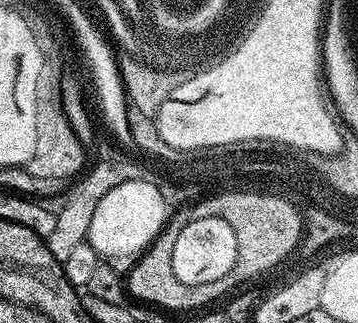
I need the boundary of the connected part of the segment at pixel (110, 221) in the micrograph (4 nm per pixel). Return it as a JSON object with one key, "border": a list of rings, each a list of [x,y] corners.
{"border":[[[123,181],[119,187],[113,187],[113,191],[109,191],[109,195],[105,195],[101,203],[97,203],[93,223],[89,223],[86,244],[93,246],[100,258],[108,262],[134,262],[167,226],[163,219],[162,195],[163,191],[158,186],[147,182]]]}

